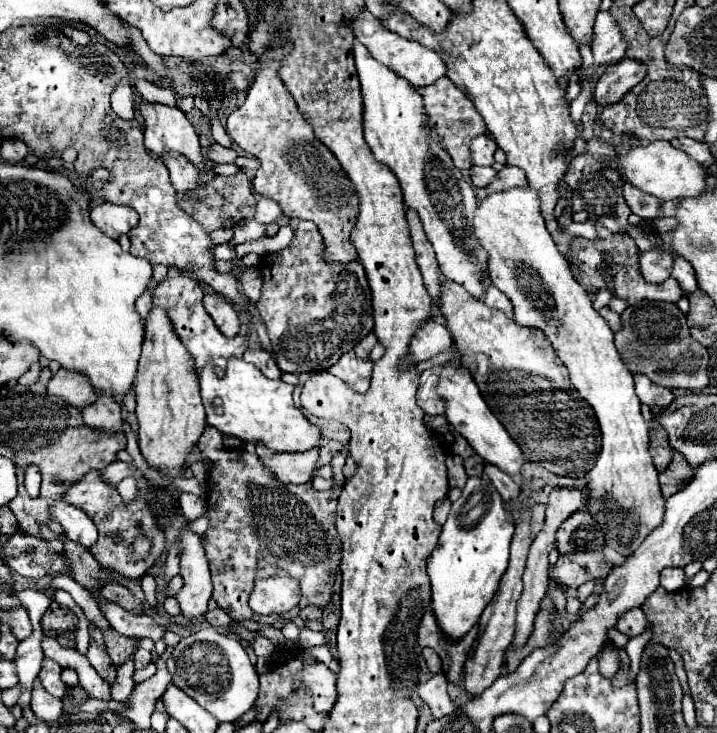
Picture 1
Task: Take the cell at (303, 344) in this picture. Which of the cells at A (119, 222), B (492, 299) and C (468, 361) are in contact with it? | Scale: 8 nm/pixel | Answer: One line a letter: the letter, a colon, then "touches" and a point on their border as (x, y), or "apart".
A: apart
B: apart
C: apart

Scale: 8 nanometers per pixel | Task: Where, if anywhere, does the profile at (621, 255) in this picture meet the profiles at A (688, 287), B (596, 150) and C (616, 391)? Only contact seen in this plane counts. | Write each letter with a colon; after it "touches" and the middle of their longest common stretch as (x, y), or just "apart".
A: touches (677, 284)
B: touches (620, 232)
C: touches (578, 282)

